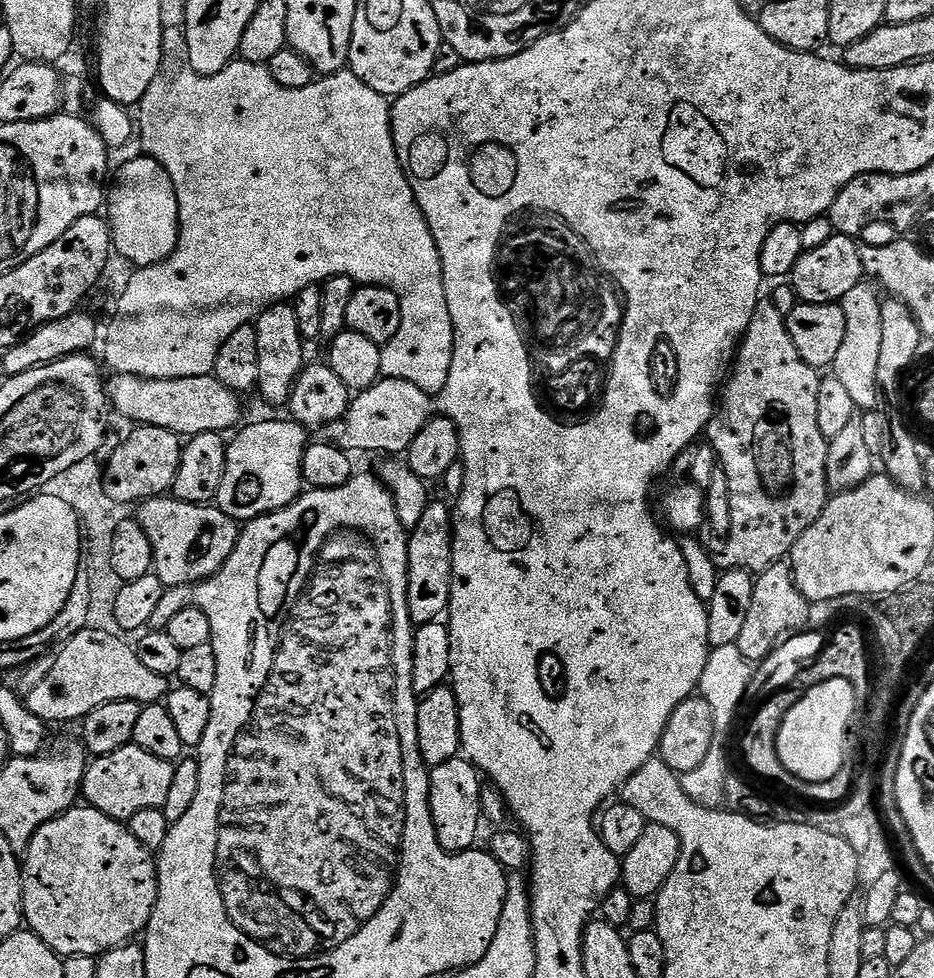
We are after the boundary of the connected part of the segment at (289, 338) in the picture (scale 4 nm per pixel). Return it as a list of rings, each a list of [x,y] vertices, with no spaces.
[[[291,303],[272,304],[259,316],[255,317],[257,362],[254,367],[256,380],[260,383],[260,392],[268,400],[280,406],[287,405],[292,397],[292,387],[300,377],[301,368],[305,367],[304,347],[306,341],[301,335],[300,314]]]

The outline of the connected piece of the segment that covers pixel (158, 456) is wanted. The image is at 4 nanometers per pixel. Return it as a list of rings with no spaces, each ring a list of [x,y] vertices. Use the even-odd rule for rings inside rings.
[[[141,427],[137,436],[129,438],[112,452],[103,469],[104,495],[113,505],[132,504],[159,497],[172,487],[180,466],[181,437],[161,428]]]

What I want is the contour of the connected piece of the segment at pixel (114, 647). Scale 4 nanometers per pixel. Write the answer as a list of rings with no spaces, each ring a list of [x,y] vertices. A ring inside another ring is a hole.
[[[83,628],[80,632],[69,635],[63,641],[64,649],[57,654],[56,661],[49,666],[48,673],[29,690],[28,698],[26,696],[29,711],[37,719],[45,722],[51,722],[51,720],[80,722],[98,706],[106,706],[120,701],[147,706],[163,701],[166,696],[165,677],[160,676],[154,670],[146,670],[146,666],[142,666],[142,662],[138,658],[135,647],[131,643],[123,644],[122,641],[120,636],[89,628]]]

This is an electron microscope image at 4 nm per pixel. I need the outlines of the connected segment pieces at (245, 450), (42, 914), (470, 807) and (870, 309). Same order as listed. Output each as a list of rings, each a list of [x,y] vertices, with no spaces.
[[[288,418],[264,420],[261,424],[243,428],[235,433],[237,436],[228,444],[226,470],[214,501],[215,507],[220,507],[227,519],[237,522],[267,516],[269,512],[276,512],[293,504],[301,496],[302,465],[306,447],[306,429]]]
[[[87,806],[69,808],[67,812],[62,813],[58,818],[46,822],[46,826],[42,826],[42,830],[38,830],[38,834],[34,834],[34,838],[28,843],[27,849],[22,856],[24,920],[27,927],[28,924],[32,927],[29,928],[31,935],[38,937],[47,946],[49,952],[60,958],[70,956],[99,958],[106,952],[113,952],[116,948],[123,948],[125,944],[133,943],[147,929],[152,917],[152,911],[156,905],[156,889],[158,887],[156,865],[157,861],[154,859],[153,853],[149,849],[143,848],[138,842],[138,838],[134,838],[131,831],[121,821],[111,820],[110,817],[103,816],[97,808]]]
[[[457,756],[453,760],[447,760],[442,766],[438,766],[429,771],[428,780],[428,805],[431,808],[431,818],[433,835],[439,840],[444,852],[457,853],[469,851],[475,847],[474,840],[478,834],[480,826],[480,816],[482,820],[482,808],[480,812],[480,774],[473,767],[471,761]]]
[[[862,282],[854,286],[838,302],[846,317],[847,332],[835,360],[830,365],[831,373],[848,391],[857,409],[864,412],[873,411],[879,405],[877,402],[878,396],[880,397],[876,372],[881,346],[881,301],[867,284],[869,283]]]

